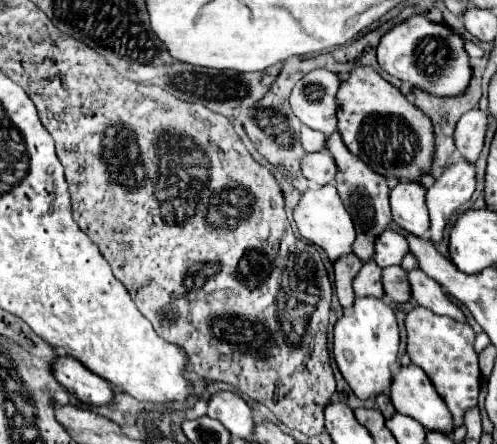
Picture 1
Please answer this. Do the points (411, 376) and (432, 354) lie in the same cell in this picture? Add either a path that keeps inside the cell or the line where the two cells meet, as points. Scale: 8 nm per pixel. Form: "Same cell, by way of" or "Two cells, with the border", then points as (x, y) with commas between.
Two cells, with the border (412, 363), (415, 366), (419, 366), (425, 372), (429, 380), (431, 380), (431, 384), (435, 387), (437, 394), (445, 401), (453, 419), (453, 431)

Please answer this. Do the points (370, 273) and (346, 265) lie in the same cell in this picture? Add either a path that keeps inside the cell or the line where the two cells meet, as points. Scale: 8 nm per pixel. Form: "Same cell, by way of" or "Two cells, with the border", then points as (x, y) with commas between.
Two cells, with the border (356, 297), (352, 287), (353, 280), (354, 277), (359, 273), (359, 270), (361, 270), (361, 268), (363, 267), (364, 263)

